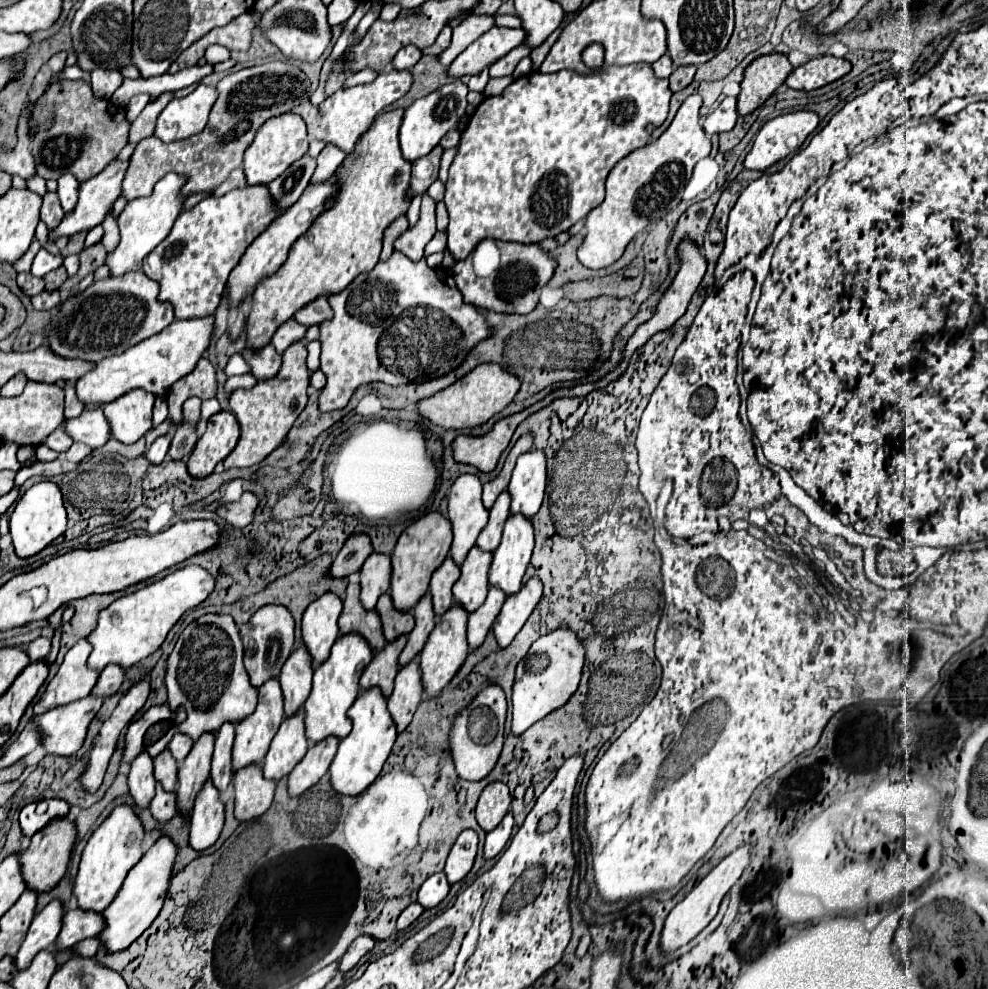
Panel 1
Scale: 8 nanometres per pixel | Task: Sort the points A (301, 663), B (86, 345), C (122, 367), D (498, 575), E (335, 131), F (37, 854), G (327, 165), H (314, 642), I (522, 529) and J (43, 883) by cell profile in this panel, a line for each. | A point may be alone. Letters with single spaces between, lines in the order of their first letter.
A
B
C
D I
E
F J
G
H

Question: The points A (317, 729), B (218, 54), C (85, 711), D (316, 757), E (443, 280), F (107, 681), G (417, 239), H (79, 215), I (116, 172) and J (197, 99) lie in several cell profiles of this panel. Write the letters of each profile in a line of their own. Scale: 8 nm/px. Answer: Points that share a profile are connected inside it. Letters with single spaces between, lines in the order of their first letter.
A
B
C
D
E
F
G
H I
J

